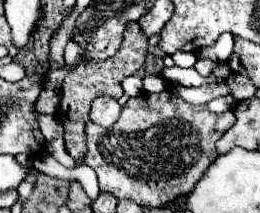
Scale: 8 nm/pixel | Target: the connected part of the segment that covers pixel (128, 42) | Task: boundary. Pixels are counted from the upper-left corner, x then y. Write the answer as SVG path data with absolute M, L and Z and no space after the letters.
M132 22L126 26L124 30L124 38L122 38L122 48L112 56L106 58L104 62L84 62L78 68L74 68L74 72L70 72L64 78L62 84L62 96L60 96L60 112L56 112L56 118L62 122L64 126L64 140L66 140L66 150L68 154L76 160L76 164L82 164L84 154L86 154L86 134L84 128L90 122L88 112L90 112L90 104L94 98L98 96L114 96L120 98L124 94L122 90L122 80L126 76L132 76L134 72L138 72L144 66L144 58L148 52L148 38L144 36L144 32L140 30L138 22Z

